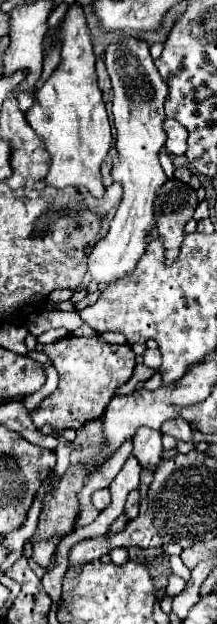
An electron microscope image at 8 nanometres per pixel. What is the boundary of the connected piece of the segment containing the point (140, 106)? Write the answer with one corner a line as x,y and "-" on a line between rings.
121,36
117,42
111,42
105,50
105,64
113,82
113,122
117,128
117,158
111,174
113,180
123,186
123,200
111,220
109,234
95,244
87,260
93,280
111,284
135,270
135,262
143,256
147,246
147,232
155,226
155,192
167,180
157,158
165,144
163,102
167,96
167,84
153,64
149,44
133,36

